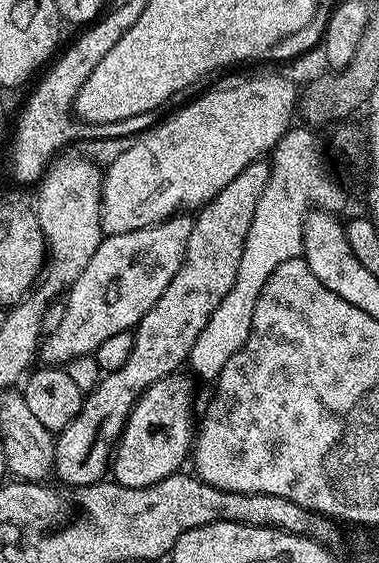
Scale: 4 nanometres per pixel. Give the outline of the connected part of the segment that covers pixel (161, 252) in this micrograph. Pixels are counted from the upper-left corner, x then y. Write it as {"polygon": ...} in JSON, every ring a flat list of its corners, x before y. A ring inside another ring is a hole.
{"polygon":[[176,212,156,226,104,237,97,252,93,252,93,260,85,264,85,272,66,291,67,310,59,300,48,305,41,320,44,335,49,336,41,346,44,363,66,364,77,356,94,354,102,342,117,336,117,332,134,331,145,312,161,300,161,292,169,288,177,268,181,268,195,223,194,217,185,213]]}

